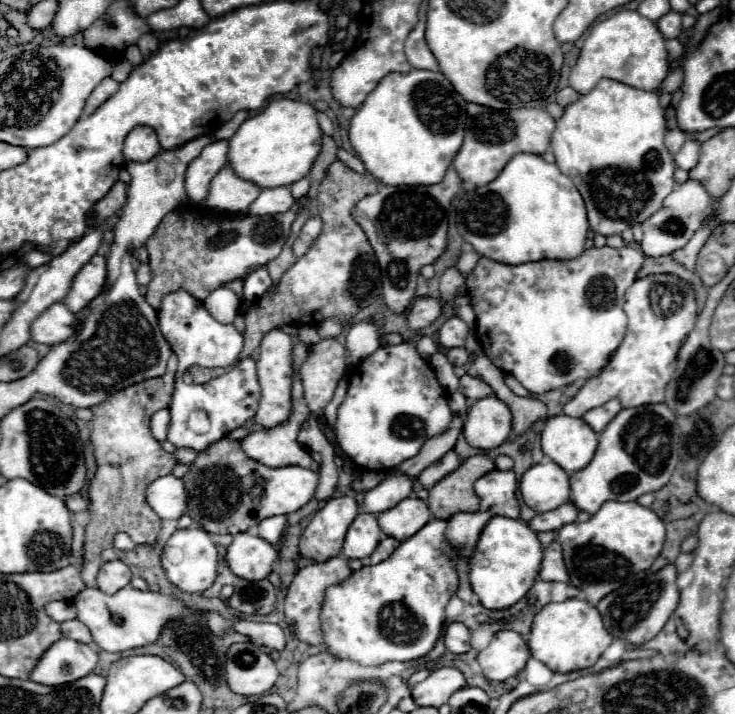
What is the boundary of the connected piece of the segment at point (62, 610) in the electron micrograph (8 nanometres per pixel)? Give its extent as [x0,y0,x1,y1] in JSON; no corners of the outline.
[45,601,77,623]

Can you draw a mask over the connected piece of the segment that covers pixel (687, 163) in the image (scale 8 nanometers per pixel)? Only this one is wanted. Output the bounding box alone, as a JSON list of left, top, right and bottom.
[675,141,701,169]

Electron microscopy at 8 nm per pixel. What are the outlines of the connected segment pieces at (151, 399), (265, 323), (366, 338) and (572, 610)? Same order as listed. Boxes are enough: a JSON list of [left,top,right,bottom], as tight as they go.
[[81,357,177,587],[241,161,381,357],[345,319,381,367],[529,599,613,673]]

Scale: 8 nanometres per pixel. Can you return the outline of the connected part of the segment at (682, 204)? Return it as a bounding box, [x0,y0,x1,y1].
[641,179,713,257]

